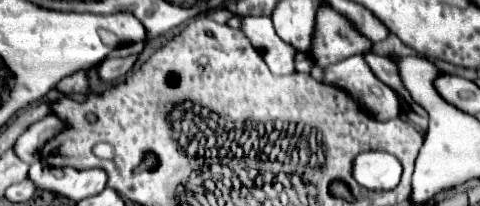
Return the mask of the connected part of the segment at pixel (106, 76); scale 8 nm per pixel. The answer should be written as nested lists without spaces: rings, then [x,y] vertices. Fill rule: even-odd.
[[[132,55],[132,57],[124,57],[124,59],[108,59],[108,67],[100,67],[98,73],[102,77],[102,81],[112,81],[112,79],[118,79],[122,75],[126,75],[134,63],[136,63],[138,55]]]

